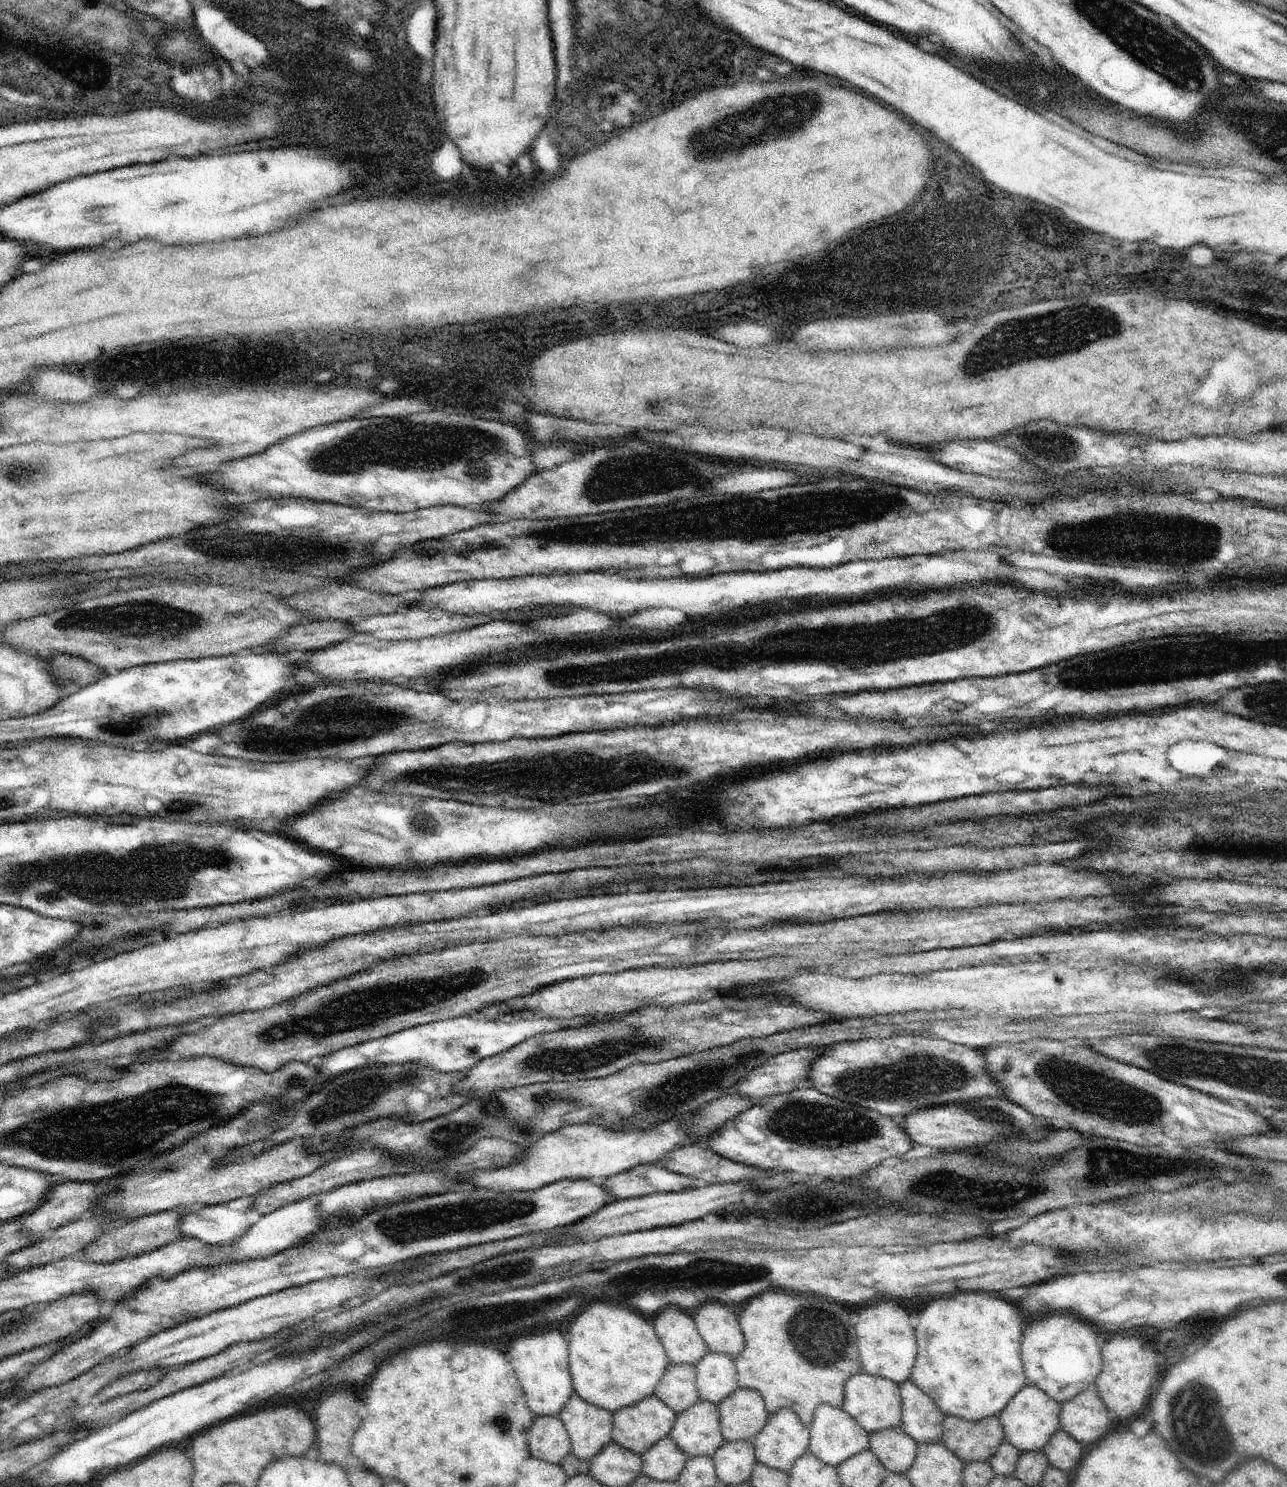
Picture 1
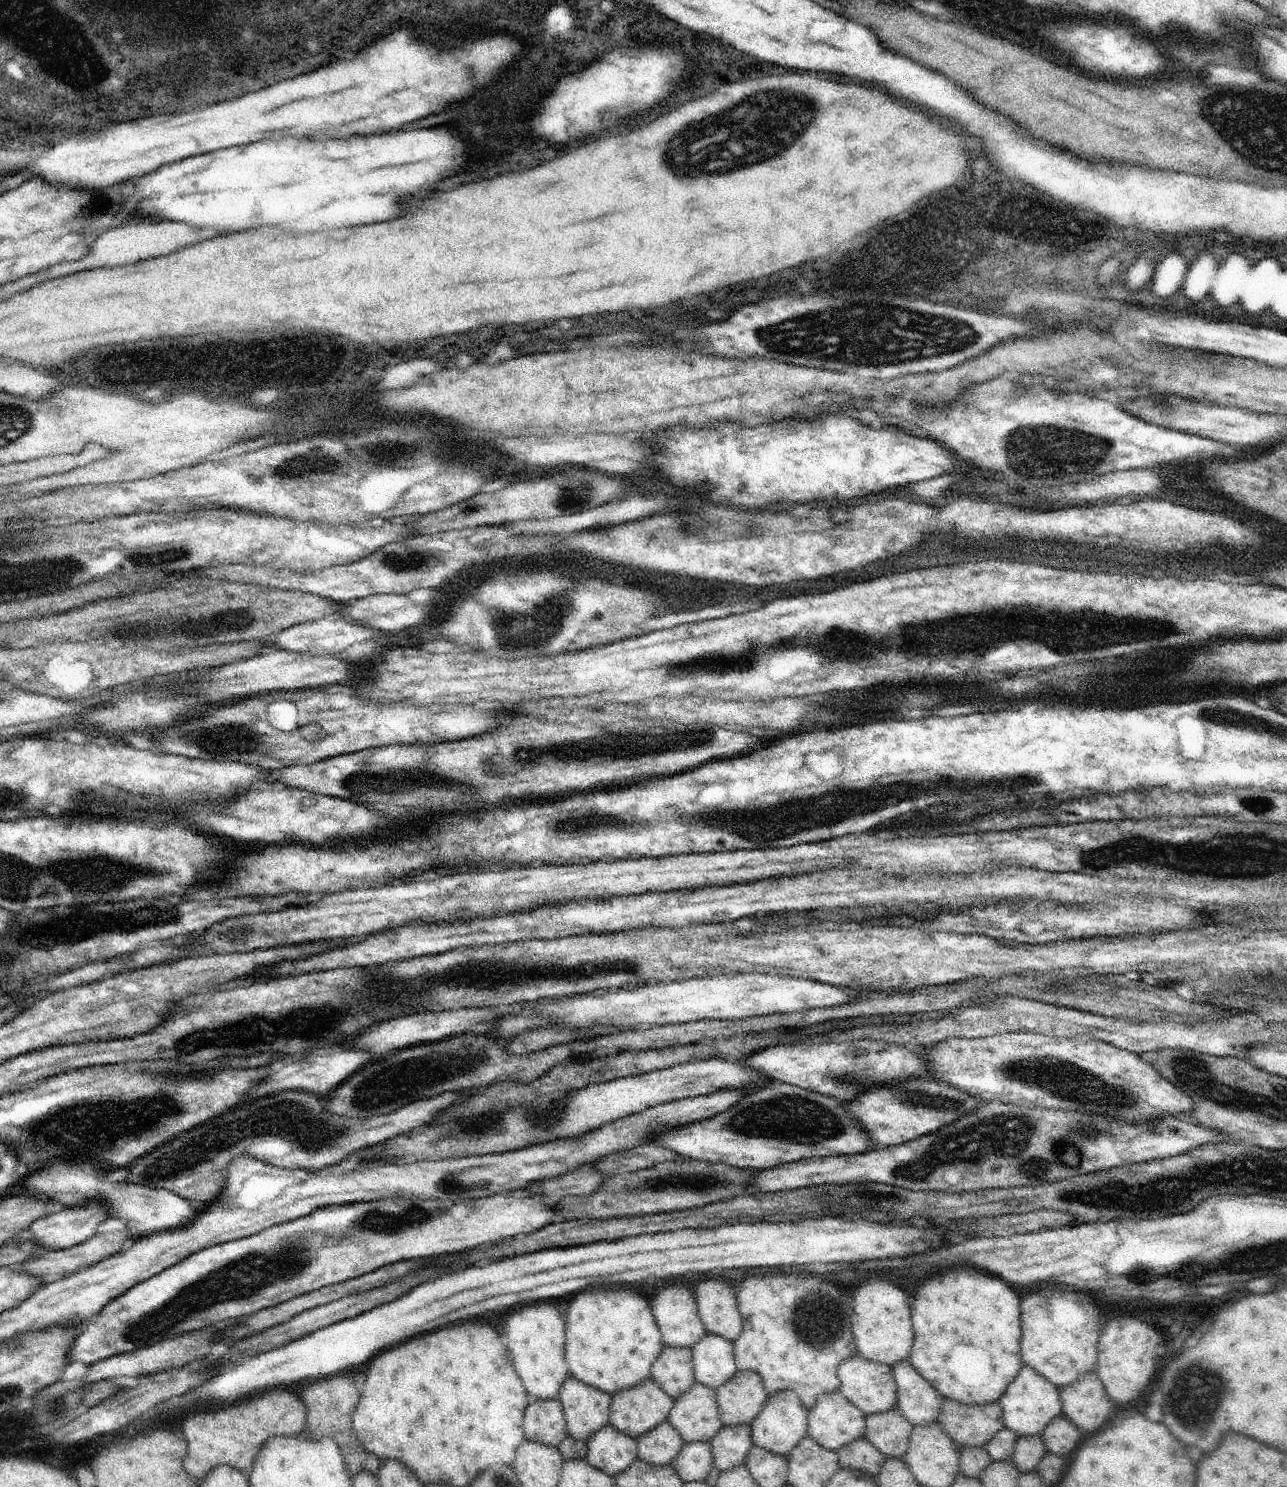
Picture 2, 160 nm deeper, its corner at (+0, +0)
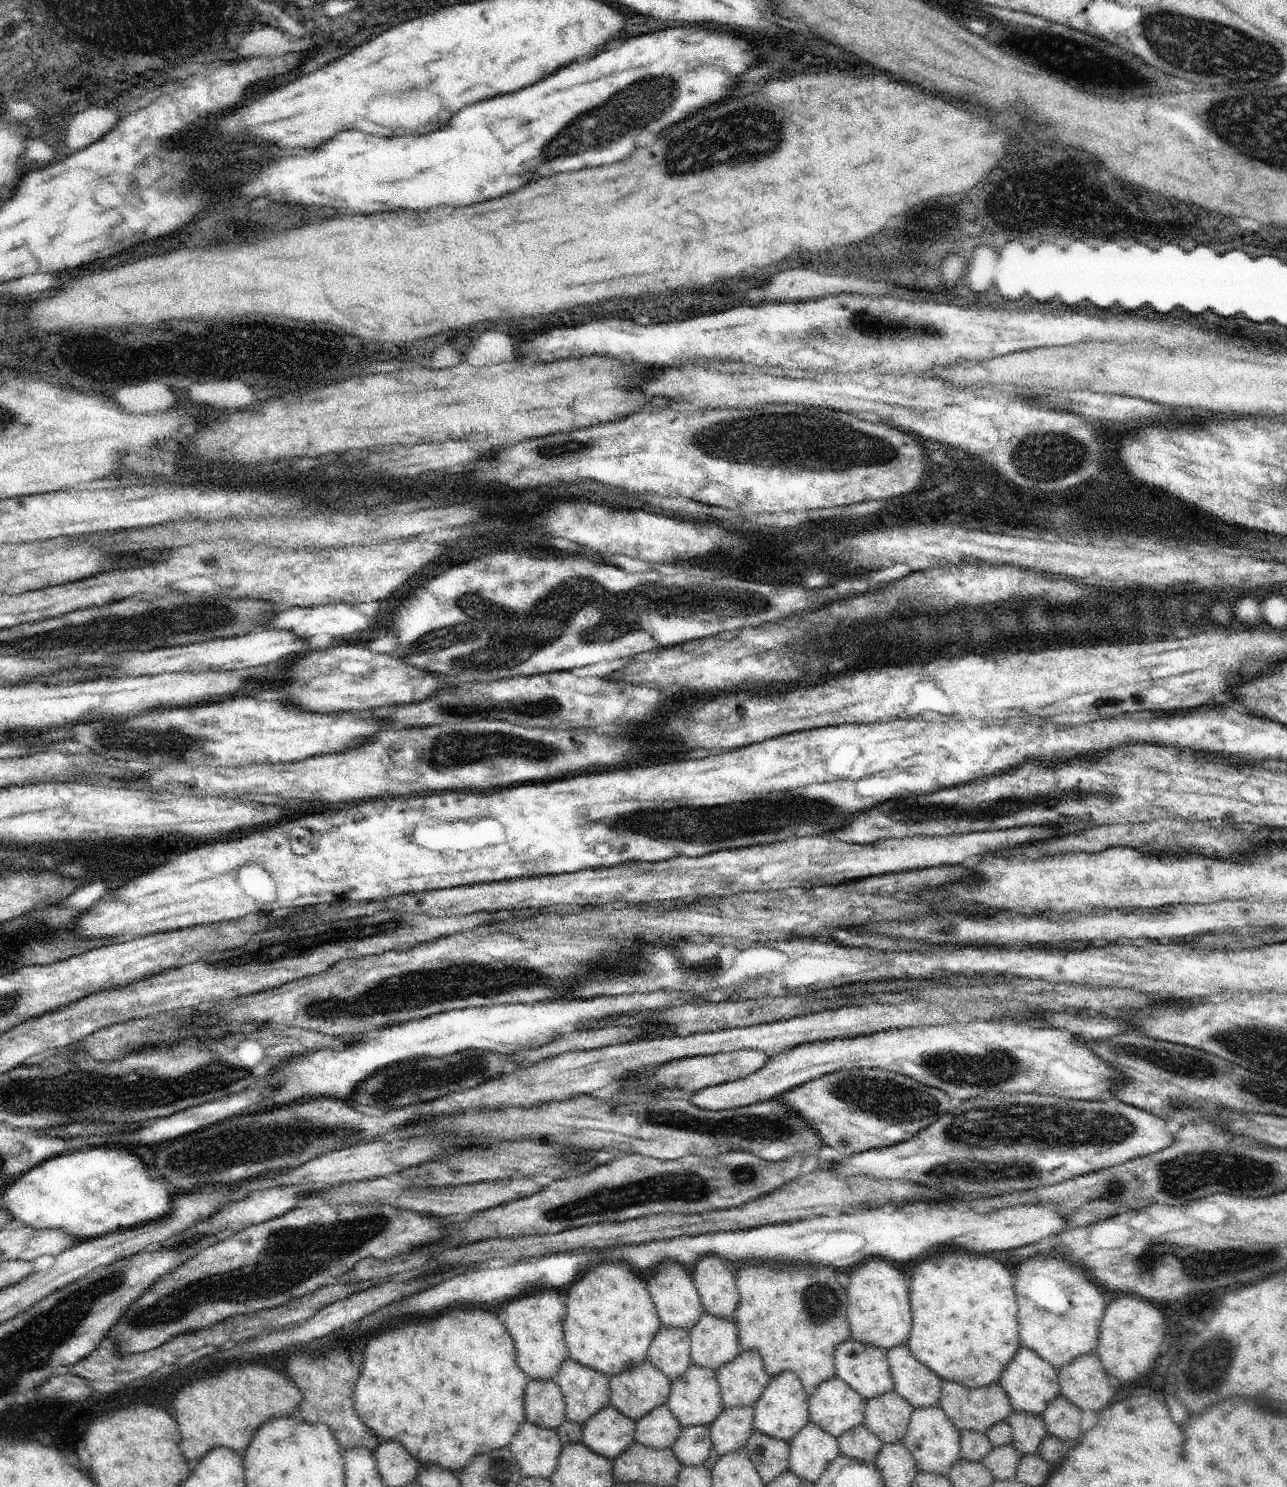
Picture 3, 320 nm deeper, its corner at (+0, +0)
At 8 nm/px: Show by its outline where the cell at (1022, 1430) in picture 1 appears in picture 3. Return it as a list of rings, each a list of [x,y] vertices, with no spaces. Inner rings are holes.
[[[1020,1346],[1004,1368],[998,1383],[1008,1395],[1013,1411],[1040,1415],[1061,1394],[1057,1371],[1051,1362],[1042,1358],[1035,1350]]]

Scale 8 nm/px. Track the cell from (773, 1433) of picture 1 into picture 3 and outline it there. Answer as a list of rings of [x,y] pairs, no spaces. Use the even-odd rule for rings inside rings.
[[[784,1371],[770,1379],[768,1386],[753,1404],[753,1428],[771,1437],[790,1442],[809,1421],[809,1397],[800,1377],[792,1371]]]

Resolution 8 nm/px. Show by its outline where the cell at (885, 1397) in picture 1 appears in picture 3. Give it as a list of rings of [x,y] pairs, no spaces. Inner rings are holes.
[[[848,1338],[836,1347],[834,1362],[836,1376],[866,1401],[894,1388],[883,1348]]]

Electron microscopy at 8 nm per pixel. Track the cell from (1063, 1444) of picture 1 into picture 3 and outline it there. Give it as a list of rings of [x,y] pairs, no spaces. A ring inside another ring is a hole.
[[[1064,1395],[1055,1398],[1043,1412],[1043,1421],[1050,1437],[1062,1439],[1067,1448],[1080,1436],[1083,1410],[1072,1404]]]

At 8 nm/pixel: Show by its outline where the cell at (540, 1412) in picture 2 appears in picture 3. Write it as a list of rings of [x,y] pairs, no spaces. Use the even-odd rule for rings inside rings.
[[[529,1378],[525,1392],[525,1418],[528,1422],[549,1429],[557,1429],[567,1418],[565,1398],[560,1385],[554,1378]]]

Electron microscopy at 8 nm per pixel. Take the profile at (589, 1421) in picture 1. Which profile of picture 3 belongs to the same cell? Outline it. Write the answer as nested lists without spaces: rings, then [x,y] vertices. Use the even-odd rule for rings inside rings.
[[[568,1357],[555,1374],[565,1398],[566,1416],[582,1425],[610,1402],[609,1376]]]

